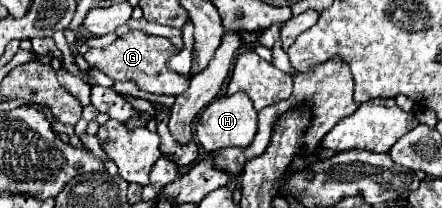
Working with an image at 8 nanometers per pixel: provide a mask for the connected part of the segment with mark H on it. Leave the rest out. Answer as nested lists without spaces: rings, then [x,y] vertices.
[[[234,94],[234,96],[218,96],[198,118],[196,124],[196,134],[200,144],[204,146],[206,152],[218,150],[218,148],[246,148],[256,134],[256,116],[258,112],[252,106],[252,100],[246,94]]]

